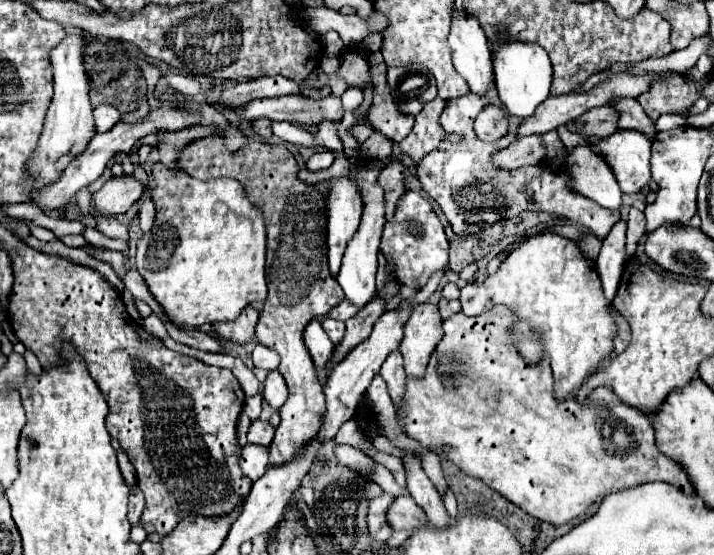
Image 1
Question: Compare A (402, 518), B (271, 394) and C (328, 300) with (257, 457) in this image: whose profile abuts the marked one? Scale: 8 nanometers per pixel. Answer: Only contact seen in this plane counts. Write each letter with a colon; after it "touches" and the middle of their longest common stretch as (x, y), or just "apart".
A: apart
B: apart
C: touches (268, 456)

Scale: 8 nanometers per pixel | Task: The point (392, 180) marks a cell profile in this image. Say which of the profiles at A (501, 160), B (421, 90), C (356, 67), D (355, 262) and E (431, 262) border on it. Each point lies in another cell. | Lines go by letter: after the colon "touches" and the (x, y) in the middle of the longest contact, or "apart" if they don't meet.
A: apart
B: apart
C: apart
D: touches (383, 191)
E: touches (395, 207)

